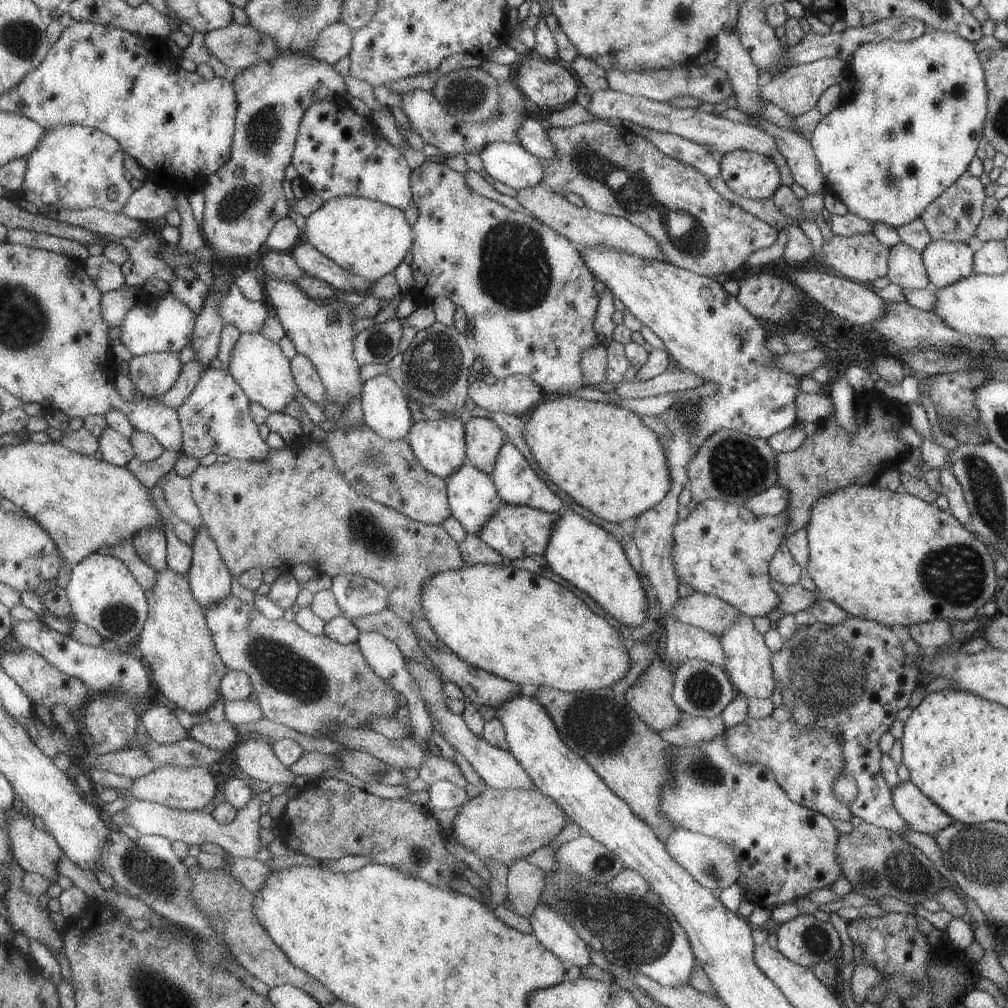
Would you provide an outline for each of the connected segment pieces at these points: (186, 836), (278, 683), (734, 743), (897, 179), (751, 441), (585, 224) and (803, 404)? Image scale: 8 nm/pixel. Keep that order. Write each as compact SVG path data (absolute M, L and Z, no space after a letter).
M256 793L247 803L245 808L238 812L238 817L229 824L221 824L212 813L208 810L185 811L174 809L167 805L154 803L151 801L142 801L141 799L133 799L132 803L124 812L127 816L129 826L133 826L139 834L143 835L161 835L169 840L181 840L187 845L205 844L205 842L216 843L236 857L249 857L260 852L262 854L262 840L260 837L261 828L261 800L257 798Z
M232 593L205 610L216 647L225 664L230 671L243 671L251 676L257 699L268 720L283 724L305 736L327 738L339 725L365 727L364 722L369 717L387 718L399 708L394 696L397 693L382 678L375 676L364 663L356 642L342 645L325 638L323 634L309 634L293 621L287 621L283 617L269 619L261 614L255 604L241 601Z
M748 717L741 723L723 732L723 736L729 752L744 763L761 763L763 767L771 771L776 783L789 797L791 802L800 804L815 812L824 814L829 820L849 820L852 814L847 805L841 802L833 792L833 781L843 768L842 742L825 729L806 729L793 722L776 722L772 717L762 717L751 720Z
M927 30L920 37L910 41L887 39L863 43L854 50L851 65L849 65L854 91L843 98L836 108L821 117L808 140L819 163L821 174L826 180L828 193L841 199L847 205L849 213L853 213L870 223L880 222L897 228L919 217L930 202L933 202L941 192L966 173L969 161L975 157L977 144L982 138L987 112L984 70L973 46L972 42L962 39L955 33Z
M717 429L700 444L688 462L687 487L692 499L697 503L715 499L741 507L745 499L777 484L775 455L766 440L731 429Z
M541 182L535 186L516 190L515 200L531 216L547 225L551 230L570 240L576 247L609 247L616 251L625 251L632 255L639 255L644 259L666 261L656 240L653 240L644 230L632 225L628 220L604 215L592 211L585 206L575 207L563 194L557 194Z
M797 391L793 397L793 402L799 423L808 422L817 425L829 413L833 413L834 406L827 392L805 393Z

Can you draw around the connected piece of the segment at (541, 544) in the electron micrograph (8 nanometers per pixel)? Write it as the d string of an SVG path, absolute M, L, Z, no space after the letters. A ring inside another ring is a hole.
M500 501L499 508L483 525L483 528L480 528L477 536L489 548L509 559L525 558L531 554L541 556L547 546L552 525L559 517L559 512L546 513L531 507L511 506Z

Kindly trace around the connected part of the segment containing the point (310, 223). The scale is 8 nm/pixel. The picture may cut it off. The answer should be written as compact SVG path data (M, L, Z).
M342 196L326 200L309 216L304 217L304 220L305 225L301 230L302 240L318 249L323 256L335 261L335 264L343 270L368 280L370 284L387 273L393 273L395 267L403 260L403 256L409 252L412 243L412 227L405 221L403 211L363 197Z

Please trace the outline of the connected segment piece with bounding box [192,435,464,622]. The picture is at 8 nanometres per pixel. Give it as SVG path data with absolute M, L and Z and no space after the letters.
M305 435L294 439L293 443L287 445L284 449L271 449L270 455L264 461L231 459L231 462L227 464L219 462L207 466L200 464L192 474L192 491L195 502L200 506L204 524L210 528L210 533L214 536L219 550L222 552L223 560L226 561L235 578L239 578L244 572L256 568L277 567L281 571L290 571L291 567L297 563L308 564L315 571L323 572L323 574L327 574L331 578L344 574L361 575L374 580L377 584L383 585L383 588L386 588L388 592L389 608L395 611L395 614L404 621L410 622L411 619L424 618L420 605L421 583L436 572L454 571L464 564L456 542L441 528L441 525L423 524L411 520L403 516L403 514L395 512L392 508L387 508L382 504L373 502L369 497L356 493L353 486L349 485L337 470L335 460L325 444L311 440Z

